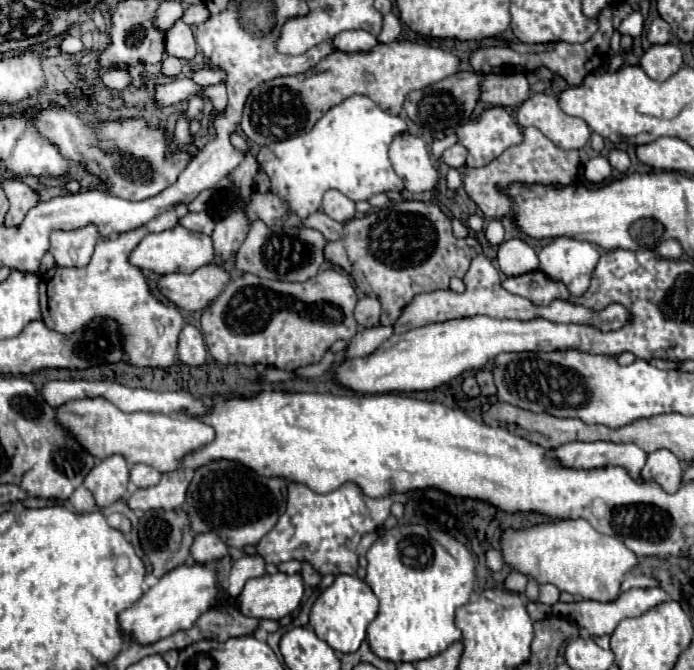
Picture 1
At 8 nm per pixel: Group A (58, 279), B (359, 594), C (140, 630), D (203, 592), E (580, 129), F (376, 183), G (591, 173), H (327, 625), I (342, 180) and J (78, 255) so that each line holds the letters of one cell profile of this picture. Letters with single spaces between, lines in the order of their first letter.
A
B H
C D
E
F I
G
J

